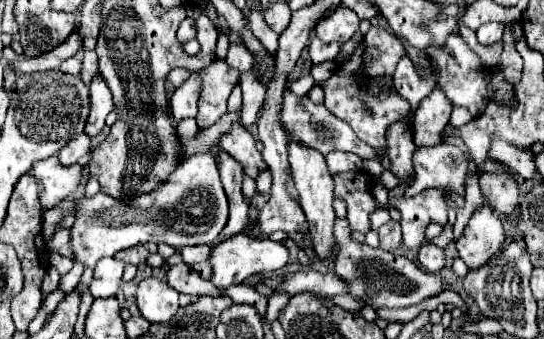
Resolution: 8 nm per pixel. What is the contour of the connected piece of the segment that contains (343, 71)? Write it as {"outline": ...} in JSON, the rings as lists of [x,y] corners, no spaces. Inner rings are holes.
{"outline":[[[371,26],[371,30],[363,36],[363,42],[351,54],[349,62],[337,68],[331,78],[319,82],[319,86],[325,90],[325,106],[329,108],[329,112],[345,120],[355,130],[355,134],[373,148],[385,146],[385,130],[389,122],[395,122],[399,120],[399,116],[405,116],[409,108],[409,102],[397,94],[391,80],[393,70],[403,54],[405,48],[393,34],[379,26]],[[361,84],[365,84],[365,94],[359,88]]]}

